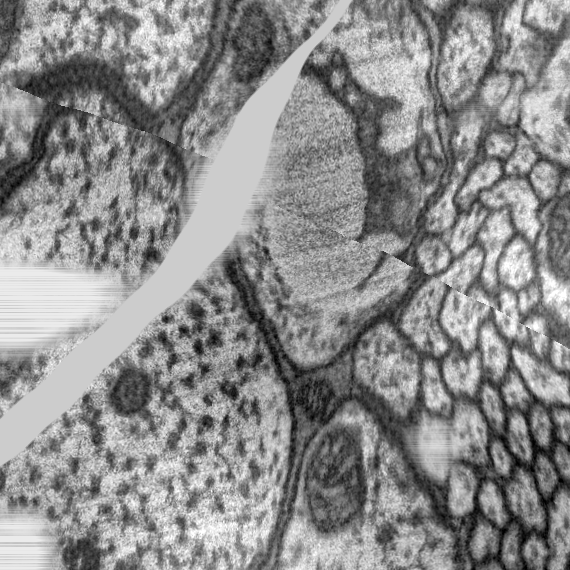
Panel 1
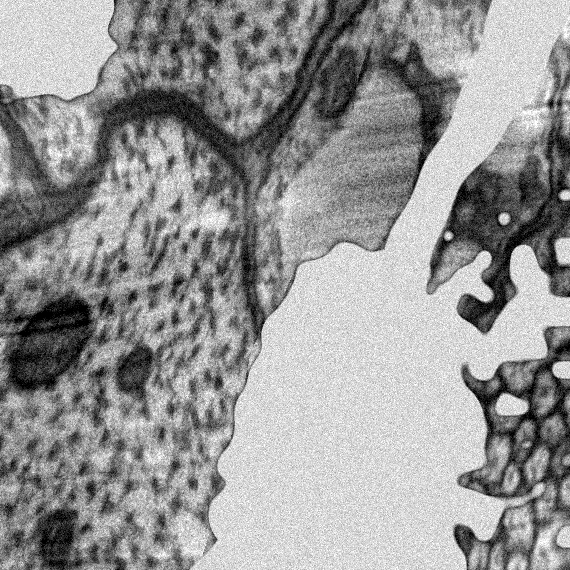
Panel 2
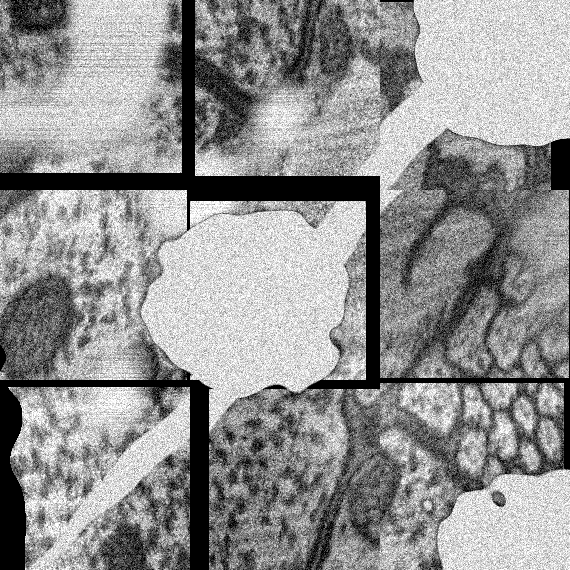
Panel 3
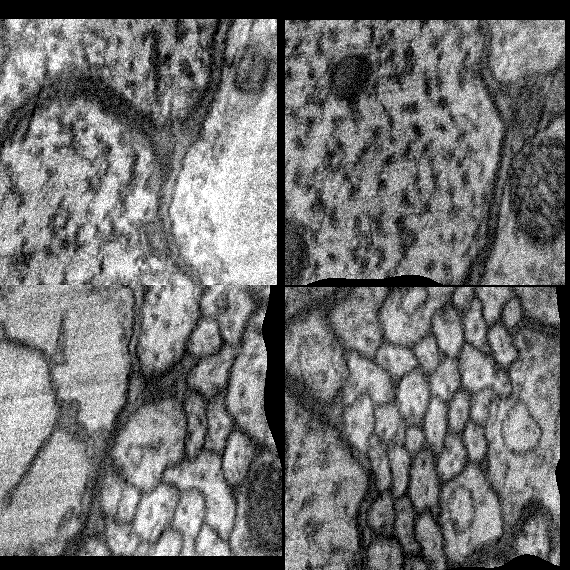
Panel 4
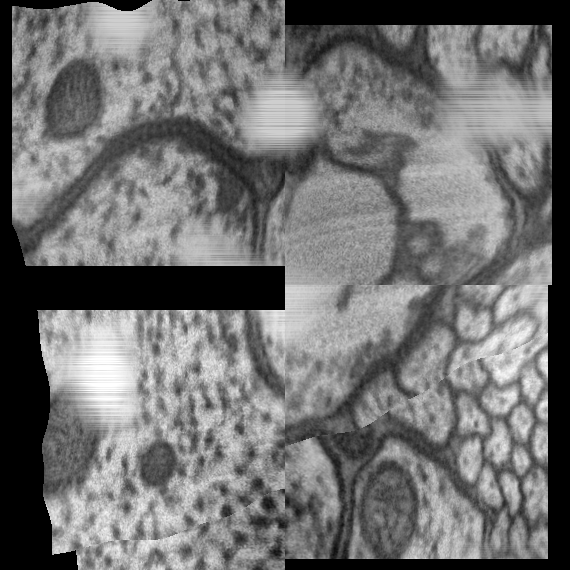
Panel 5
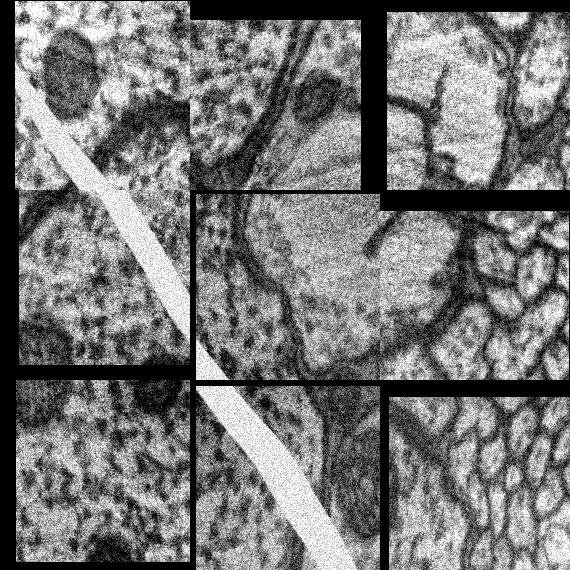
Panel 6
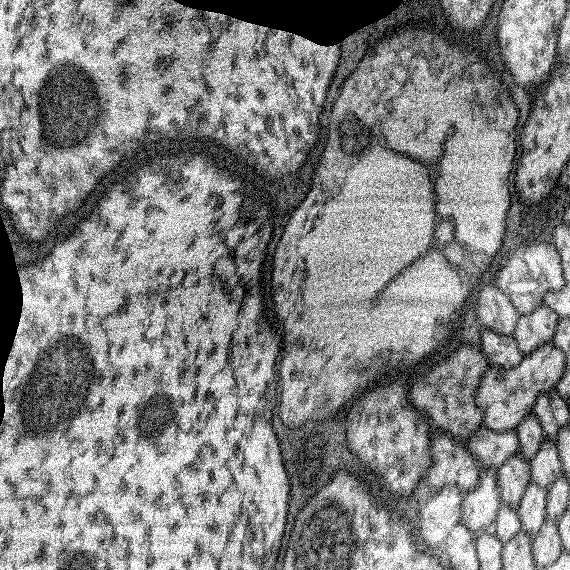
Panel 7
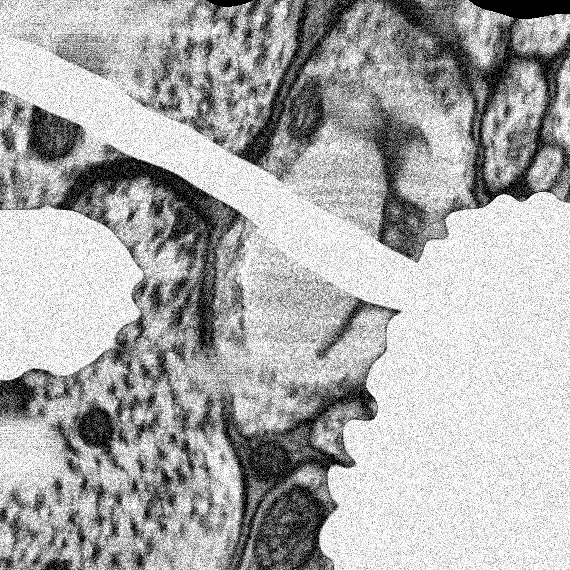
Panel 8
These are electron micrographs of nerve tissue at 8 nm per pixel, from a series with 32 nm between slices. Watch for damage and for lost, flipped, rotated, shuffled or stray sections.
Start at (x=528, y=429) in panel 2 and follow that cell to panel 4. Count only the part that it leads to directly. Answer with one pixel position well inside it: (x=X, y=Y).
(x=413, y=396)

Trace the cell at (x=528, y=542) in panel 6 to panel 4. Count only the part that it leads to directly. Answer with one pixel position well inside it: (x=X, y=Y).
(x=425, y=487)

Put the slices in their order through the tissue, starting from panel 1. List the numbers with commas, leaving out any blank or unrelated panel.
1, 2, 8, 3, 5, 7, 6, 4

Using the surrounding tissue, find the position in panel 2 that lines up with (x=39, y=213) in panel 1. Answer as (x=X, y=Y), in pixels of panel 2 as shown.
(x=110, y=213)

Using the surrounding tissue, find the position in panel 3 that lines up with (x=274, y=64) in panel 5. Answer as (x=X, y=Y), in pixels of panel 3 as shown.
(x=286, y=3)

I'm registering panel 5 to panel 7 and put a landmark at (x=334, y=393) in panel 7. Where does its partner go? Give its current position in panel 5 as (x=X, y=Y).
(x=332, y=396)

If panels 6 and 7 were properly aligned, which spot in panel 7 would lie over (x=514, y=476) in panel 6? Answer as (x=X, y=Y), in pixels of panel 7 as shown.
(x=509, y=528)

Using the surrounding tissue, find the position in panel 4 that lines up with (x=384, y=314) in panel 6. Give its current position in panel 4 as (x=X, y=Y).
(x=17, y=547)

